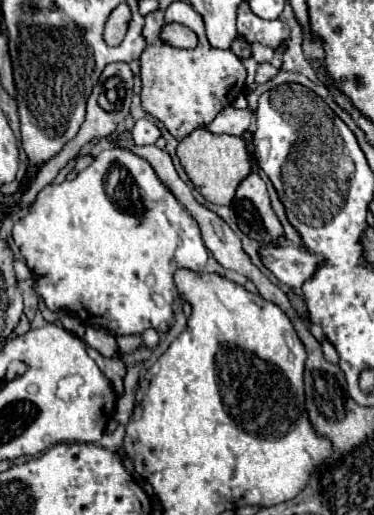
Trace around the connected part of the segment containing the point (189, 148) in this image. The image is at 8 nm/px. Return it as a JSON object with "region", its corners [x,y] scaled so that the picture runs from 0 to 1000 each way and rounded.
{"region":[[[521,250],[511,262],[479,274],[473,285],[473,305],[516,351],[521,367],[564,394],[575,398],[612,398],[618,386],[628,383],[628,371],[650,344],[671,336],[666,320],[666,301],[650,266],[623,266],[623,262],[570,262],[543,250]]]}

